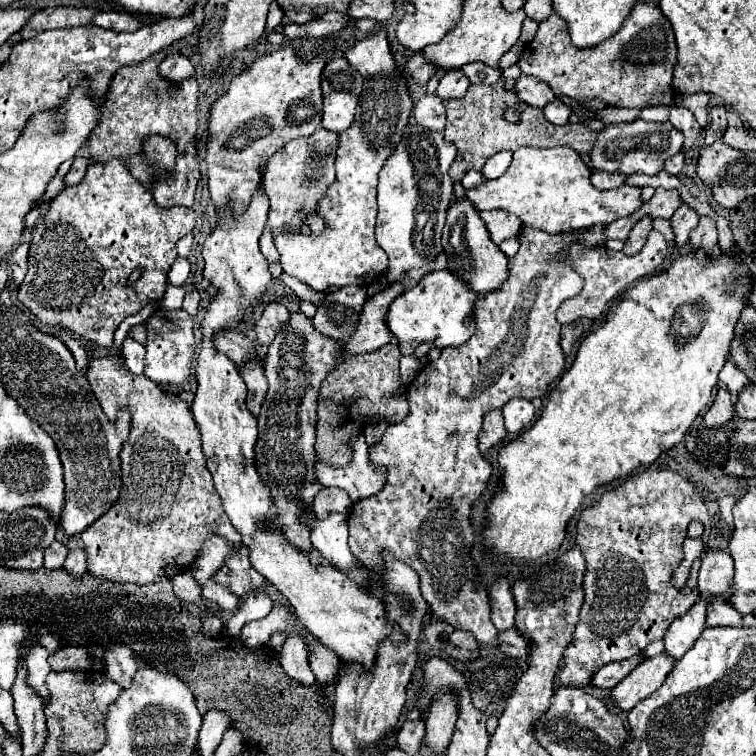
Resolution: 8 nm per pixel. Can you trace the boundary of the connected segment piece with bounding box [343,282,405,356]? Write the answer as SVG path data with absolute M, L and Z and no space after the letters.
M391 282L389 286L385 286L381 292L377 292L365 302L355 334L343 344L343 354L355 356L355 354L373 352L393 340L393 334L387 328L385 316L389 312L391 302L403 292L405 292L403 282Z

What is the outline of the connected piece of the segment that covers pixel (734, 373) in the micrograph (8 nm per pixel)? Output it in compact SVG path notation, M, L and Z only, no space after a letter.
M729 360L725 366L723 366L723 370L719 372L719 380L727 386L727 390L733 394L733 398L737 396L737 392L743 388L743 384L747 384L749 382L749 378Z

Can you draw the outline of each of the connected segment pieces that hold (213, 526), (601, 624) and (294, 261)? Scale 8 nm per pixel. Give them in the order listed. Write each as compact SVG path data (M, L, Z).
M121 356L117 358L91 358L89 360L89 366L87 366L87 372L85 372L85 378L89 380L91 384L91 390L95 392L103 412L115 420L115 414L119 412L119 406L129 406L131 410L131 416L133 416L133 422L131 422L131 434L129 434L129 440L123 444L123 450L121 450L121 468L123 468L123 490L121 490L121 496L117 500L117 504L103 516L99 518L95 524L91 524L83 534L81 534L81 540L83 540L83 550L87 552L87 570L97 577L105 578L107 580L113 580L113 582L135 582L135 584L149 584L149 582L155 582L155 578L161 578L161 576L175 576L179 572L185 572L187 566L191 566L191 562L197 558L197 552L199 552L199 546L203 544L203 538L207 538L207 534L223 534L233 546L239 546L239 534L235 534L235 528L231 526L221 502L219 502L219 496L215 494L215 486L211 482L211 472L207 470L207 464L205 464L205 456L201 452L201 438L199 438L199 430L195 426L195 420L191 418L191 410L189 410L189 404L185 400L181 400L177 394L169 392L167 388L163 386L157 386L155 382L151 382L147 376L135 376L131 374L127 368L125 368L125 362Z
M647 468L639 474L629 476L621 486L607 490L601 498L585 508L577 520L577 544L587 562L583 576L583 592L585 600L579 612L579 622L573 632L571 644L563 652L563 686L589 686L591 676L603 664L613 660L625 660L637 656L657 638L663 638L671 622L685 614L697 600L697 572L699 558L689 568L689 578L685 588L673 586L673 572L683 562L683 540L687 538L687 526L691 520L699 520L705 524L705 540L709 538L709 514L703 498L695 492L693 484L689 484L683 476L673 470Z
M377 30L375 34L355 42L345 50L345 58L361 72L367 86L363 86L359 96L353 124L339 132L335 160L337 180L327 188L317 206L319 216L325 220L325 230L321 234L275 236L275 248L281 256L283 270L315 292L323 292L331 286L343 288L347 284L369 286L375 278L385 274L387 254L383 254L373 236L379 172L385 160L399 146L413 112L407 80L397 70L385 30Z

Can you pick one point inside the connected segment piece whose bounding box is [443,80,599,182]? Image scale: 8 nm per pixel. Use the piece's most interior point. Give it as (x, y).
(475, 126)

